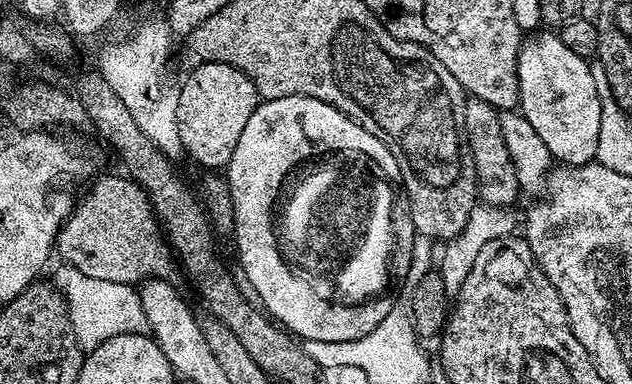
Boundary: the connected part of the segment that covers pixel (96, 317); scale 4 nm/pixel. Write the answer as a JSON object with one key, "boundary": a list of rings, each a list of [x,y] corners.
{"boundary":[[[68,264],[58,265],[55,285],[65,297],[69,319],[75,328],[75,336],[82,351],[94,350],[99,344],[124,334],[143,334],[148,331],[147,316],[143,312],[140,293],[127,284],[111,284],[111,280],[95,280],[95,276],[83,276],[79,268]]]}

